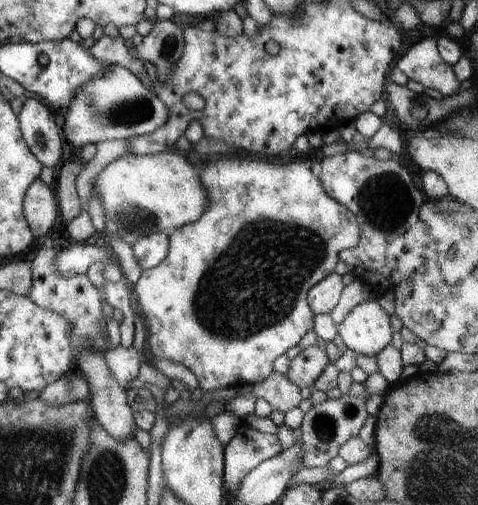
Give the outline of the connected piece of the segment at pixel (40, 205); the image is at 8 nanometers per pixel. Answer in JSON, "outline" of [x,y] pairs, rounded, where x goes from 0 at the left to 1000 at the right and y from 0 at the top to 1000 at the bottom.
{"outline":[[[75,352],[54,374],[46,402],[48,424],[69,469],[84,469],[105,453],[121,414],[115,386],[109,386],[103,364]]]}

